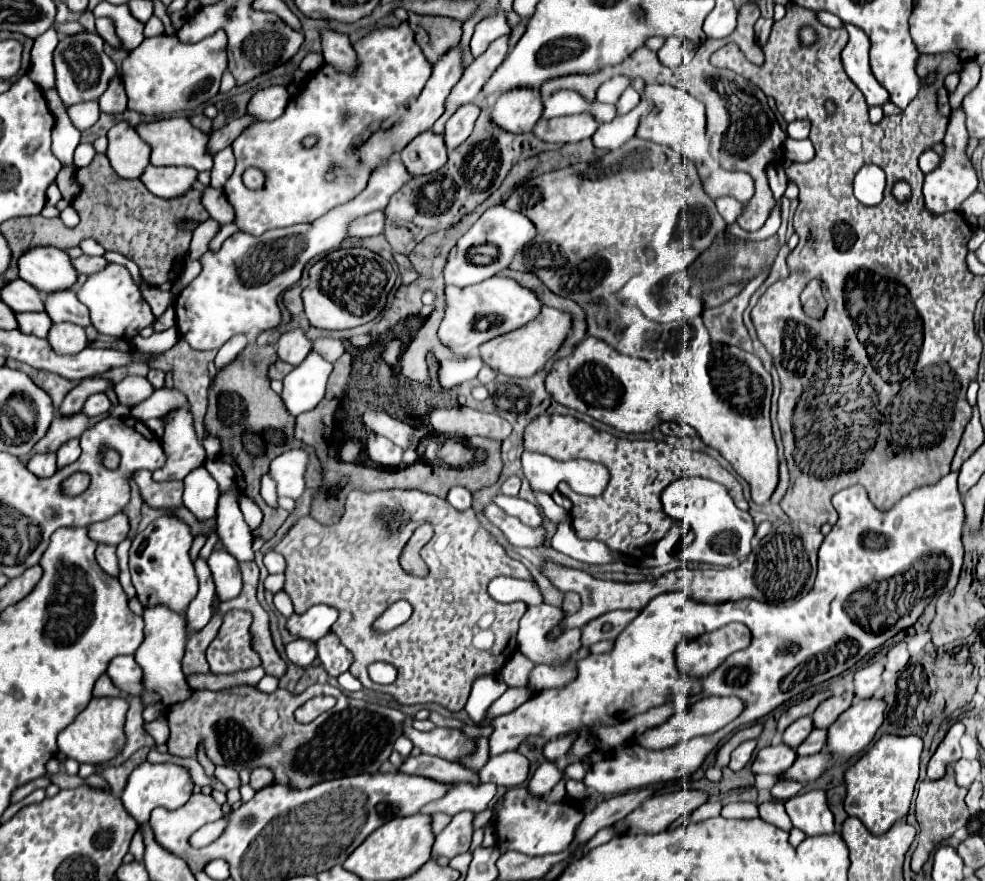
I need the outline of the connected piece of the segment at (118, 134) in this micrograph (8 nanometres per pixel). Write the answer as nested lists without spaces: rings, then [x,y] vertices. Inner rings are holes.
[[[120,121],[108,131],[108,159],[120,177],[140,179],[150,165],[150,153],[152,147],[140,139],[128,121]]]

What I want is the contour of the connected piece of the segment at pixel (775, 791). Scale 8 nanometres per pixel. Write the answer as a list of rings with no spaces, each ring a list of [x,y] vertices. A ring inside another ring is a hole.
[[[782,779],[776,781],[776,785],[772,787],[772,797],[774,799],[790,799],[792,795],[798,795],[802,791],[804,783],[794,781],[794,779]]]

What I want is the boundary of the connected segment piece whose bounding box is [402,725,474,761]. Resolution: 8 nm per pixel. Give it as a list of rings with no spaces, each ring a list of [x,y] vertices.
[[[404,725],[402,735],[408,737],[416,747],[420,747],[422,753],[436,755],[436,757],[442,757],[442,759],[448,759],[448,761],[460,759],[462,755],[470,753],[472,747],[474,747],[474,741],[464,737],[458,729],[436,727],[428,733],[424,733],[424,731],[416,731],[414,727]]]

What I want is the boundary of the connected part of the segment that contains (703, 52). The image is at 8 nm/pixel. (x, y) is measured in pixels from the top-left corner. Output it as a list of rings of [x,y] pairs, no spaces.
[[[754,3],[744,5],[738,11],[736,31],[724,39],[706,39],[698,47],[692,63],[686,67],[686,73],[684,73],[682,85],[680,85],[692,97],[696,97],[698,101],[704,103],[706,117],[708,117],[708,135],[712,137],[712,153],[720,161],[720,165],[730,171],[746,171],[754,179],[756,193],[754,193],[752,201],[746,203],[744,215],[738,219],[738,225],[744,231],[758,231],[766,223],[766,219],[770,217],[770,213],[776,205],[776,199],[768,185],[766,171],[770,165],[776,165],[778,155],[782,161],[782,145],[788,139],[788,135],[780,129],[772,109],[768,107],[766,95],[758,87],[750,85],[750,81],[742,79],[740,75],[712,67],[710,55],[728,43],[736,43],[738,47],[742,47],[742,53],[748,57],[748,61],[762,65],[764,53],[756,45],[756,39],[754,39],[754,23],[758,21],[758,17],[760,17],[760,11]]]

